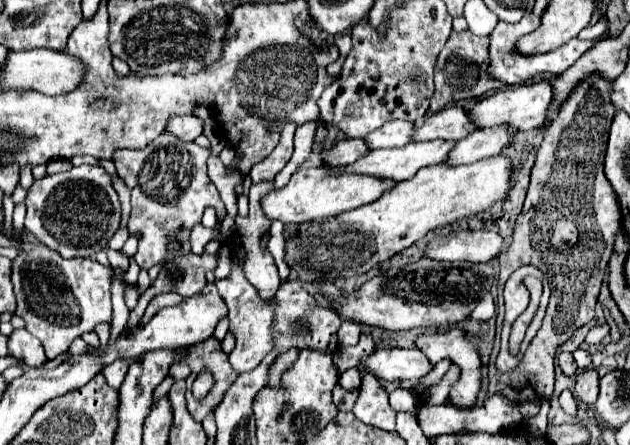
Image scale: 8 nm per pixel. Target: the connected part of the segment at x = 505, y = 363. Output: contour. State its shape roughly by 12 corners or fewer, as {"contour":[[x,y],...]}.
{"contour":[[502,327],[495,361],[499,373],[513,371],[523,357],[509,355],[511,327]]}

